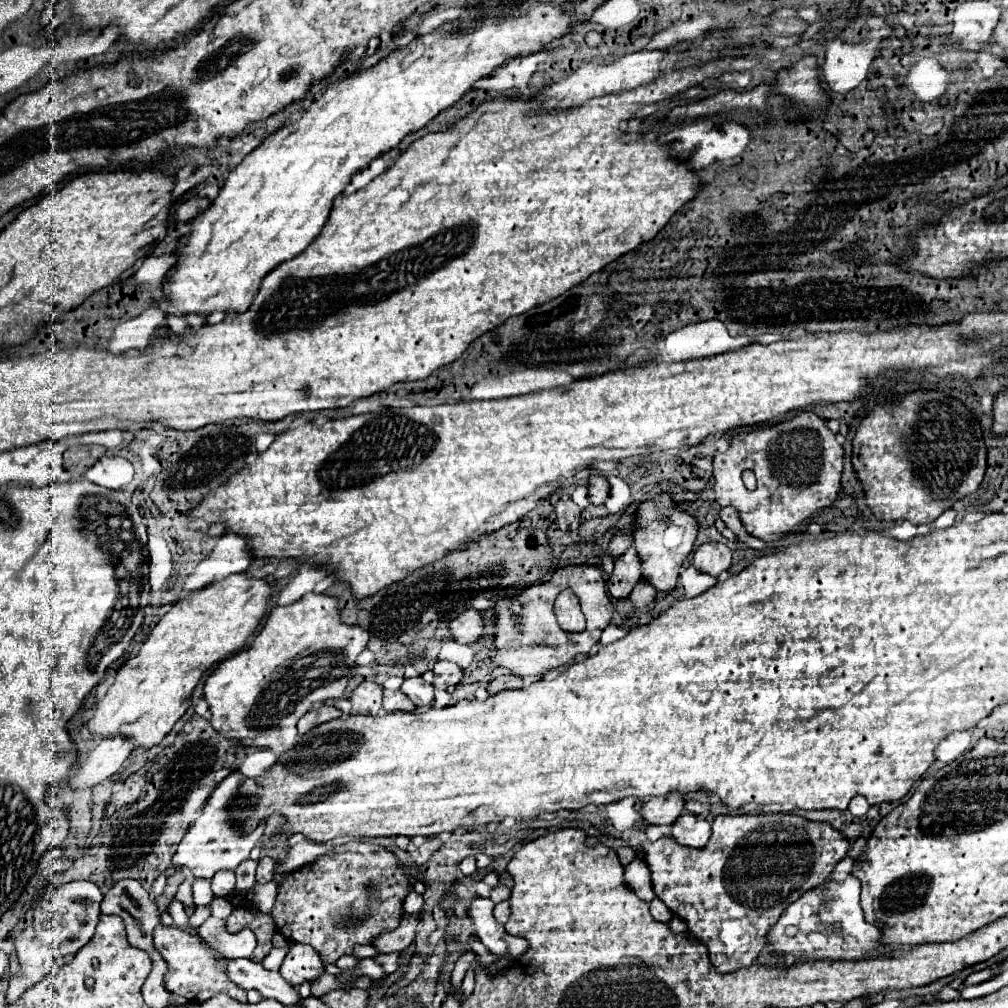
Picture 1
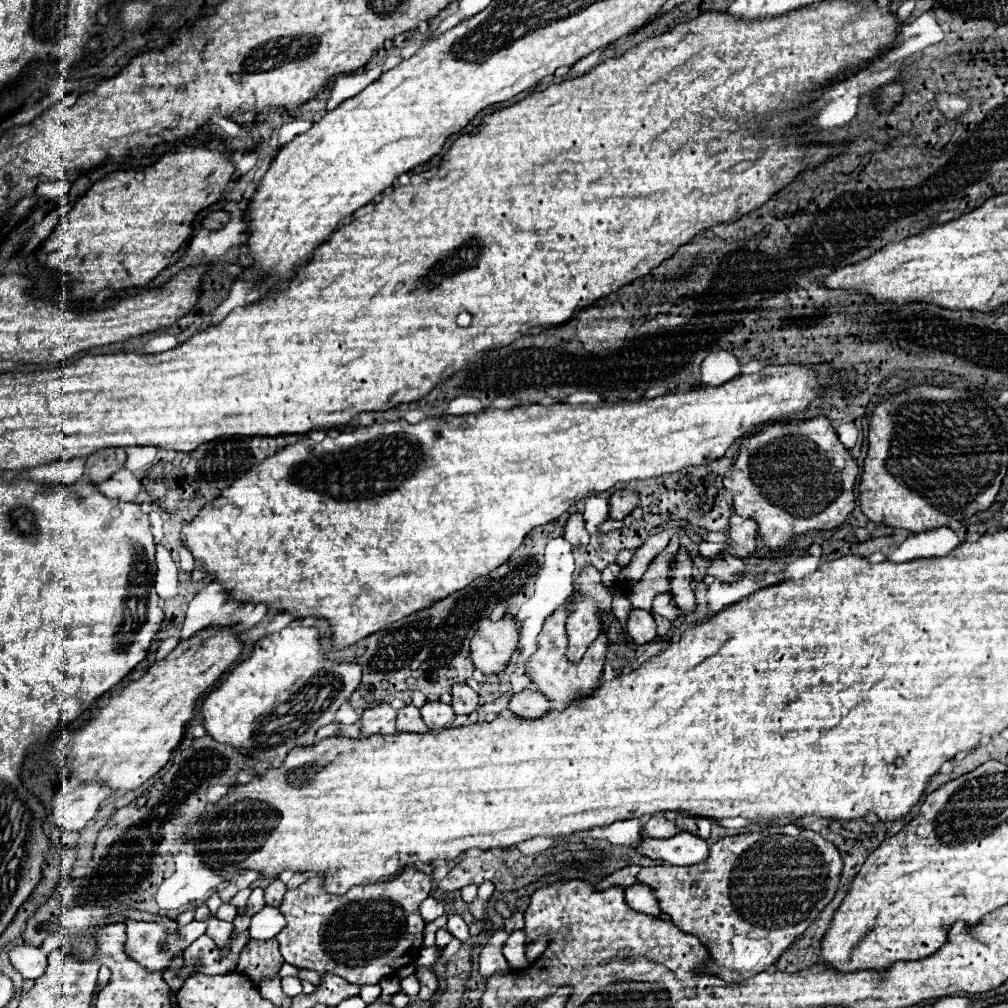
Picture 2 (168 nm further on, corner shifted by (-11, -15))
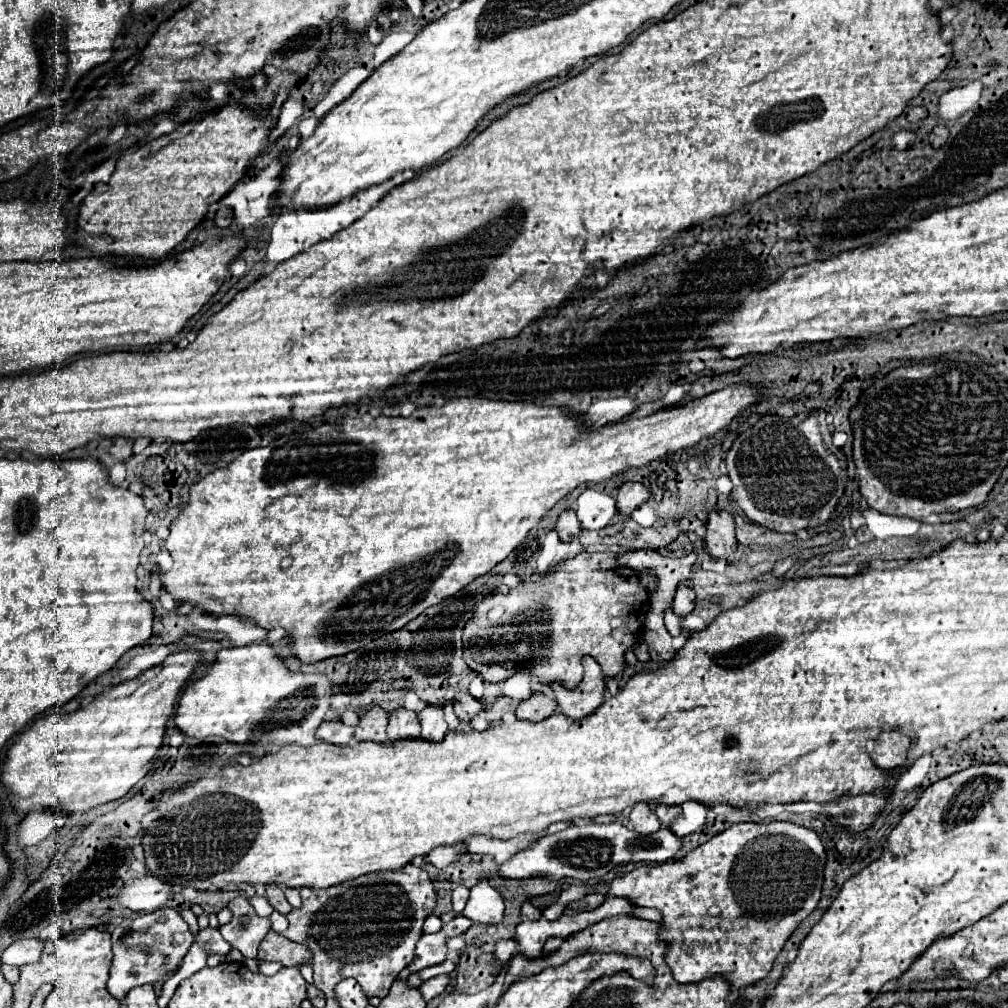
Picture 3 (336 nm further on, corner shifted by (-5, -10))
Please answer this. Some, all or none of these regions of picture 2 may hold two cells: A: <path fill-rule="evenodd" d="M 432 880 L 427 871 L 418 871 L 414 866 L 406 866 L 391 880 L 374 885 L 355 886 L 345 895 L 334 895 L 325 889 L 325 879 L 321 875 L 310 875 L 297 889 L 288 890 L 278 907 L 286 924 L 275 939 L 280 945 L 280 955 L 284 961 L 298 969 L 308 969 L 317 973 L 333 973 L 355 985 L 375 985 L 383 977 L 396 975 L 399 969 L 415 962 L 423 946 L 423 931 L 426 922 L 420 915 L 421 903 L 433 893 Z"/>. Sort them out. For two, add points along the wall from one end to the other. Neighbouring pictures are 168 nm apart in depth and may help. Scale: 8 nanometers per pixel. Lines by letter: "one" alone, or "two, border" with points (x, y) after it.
A: one

